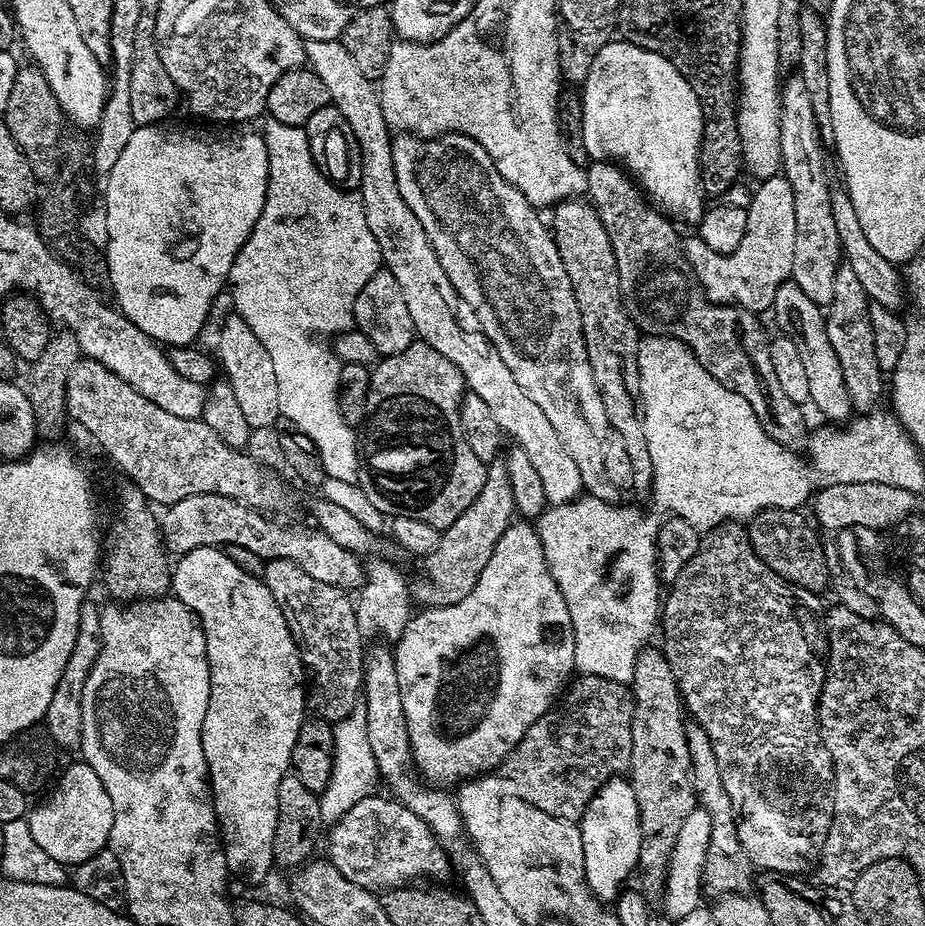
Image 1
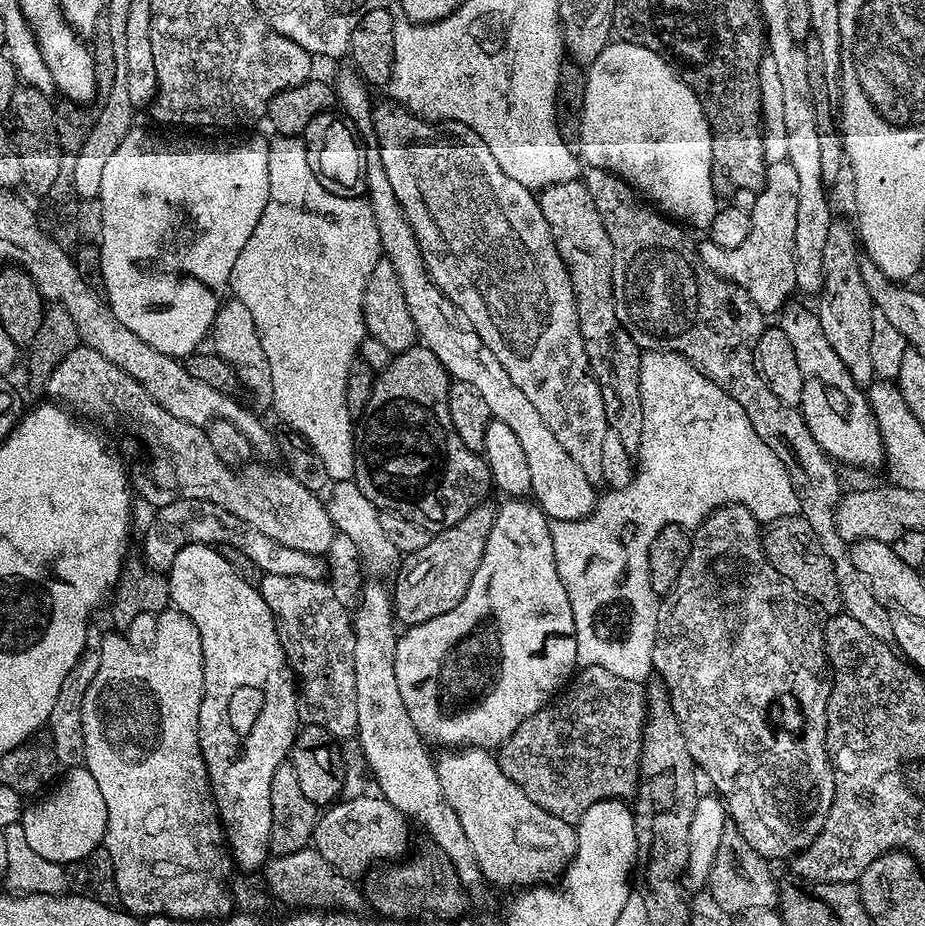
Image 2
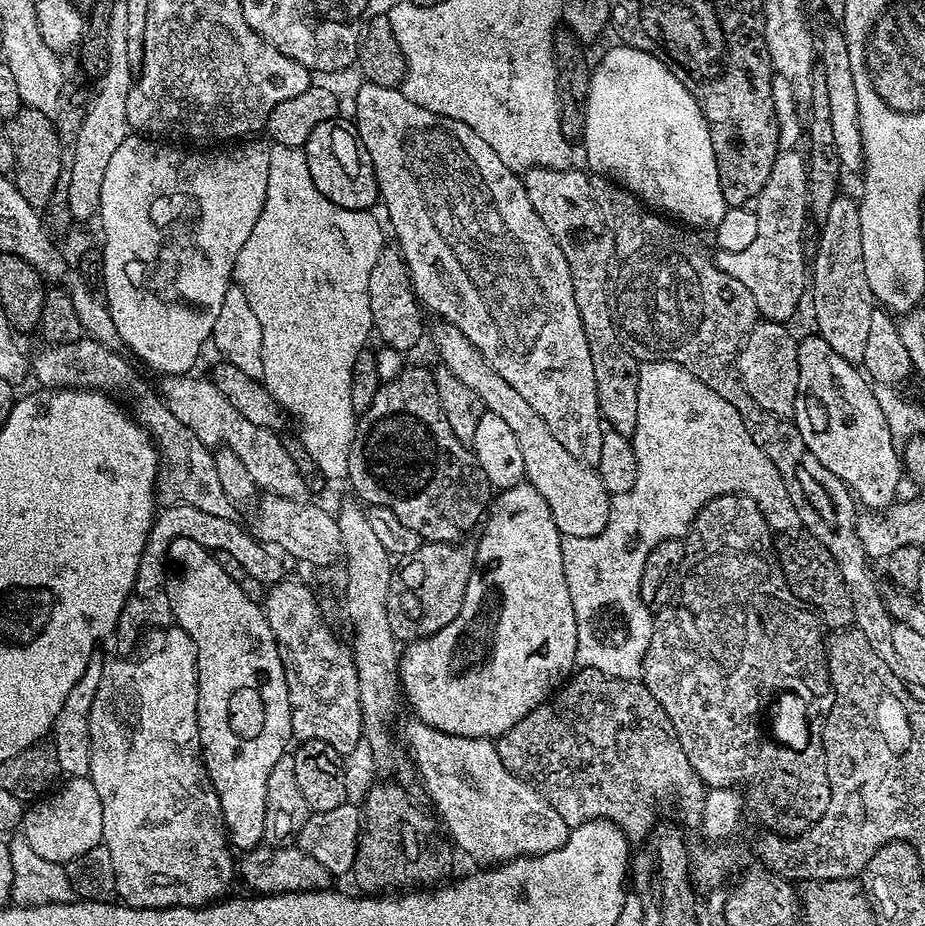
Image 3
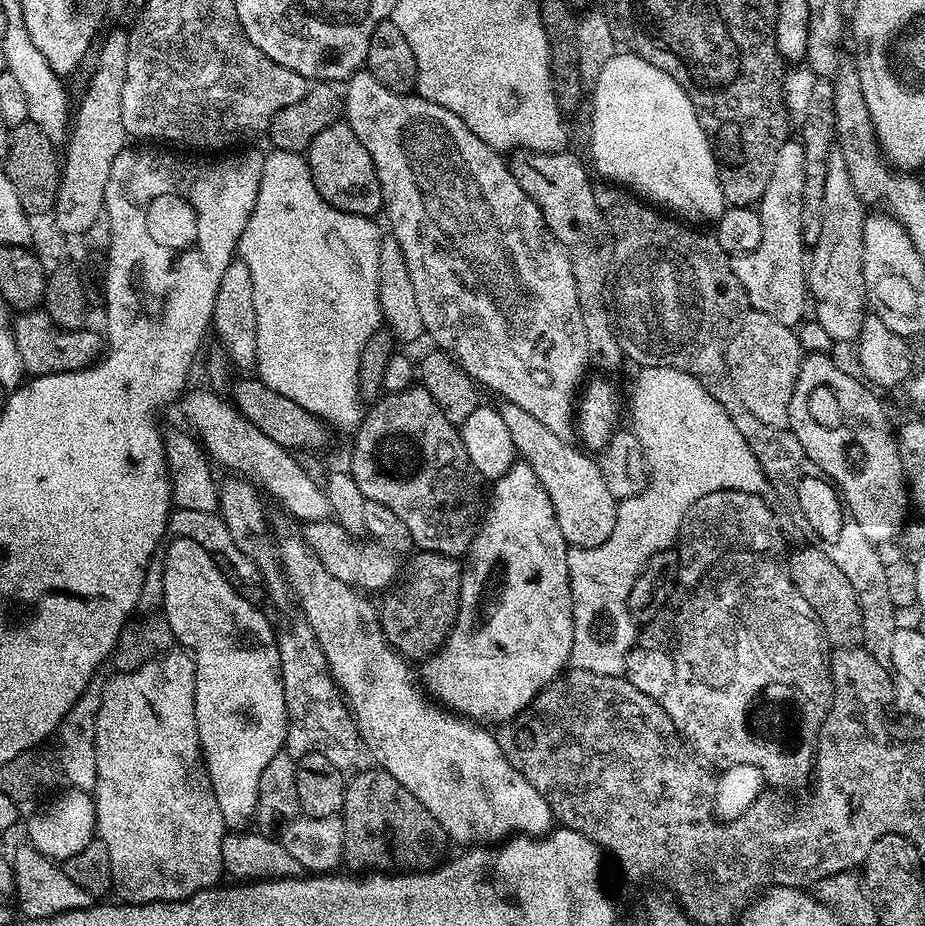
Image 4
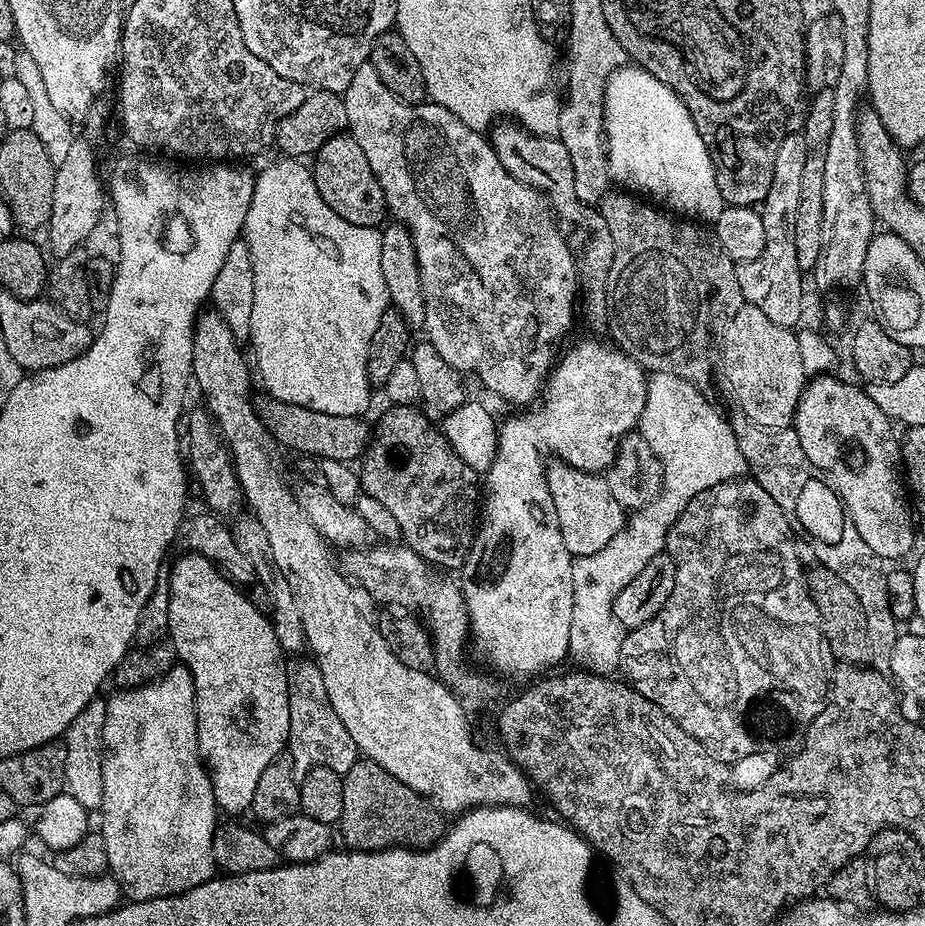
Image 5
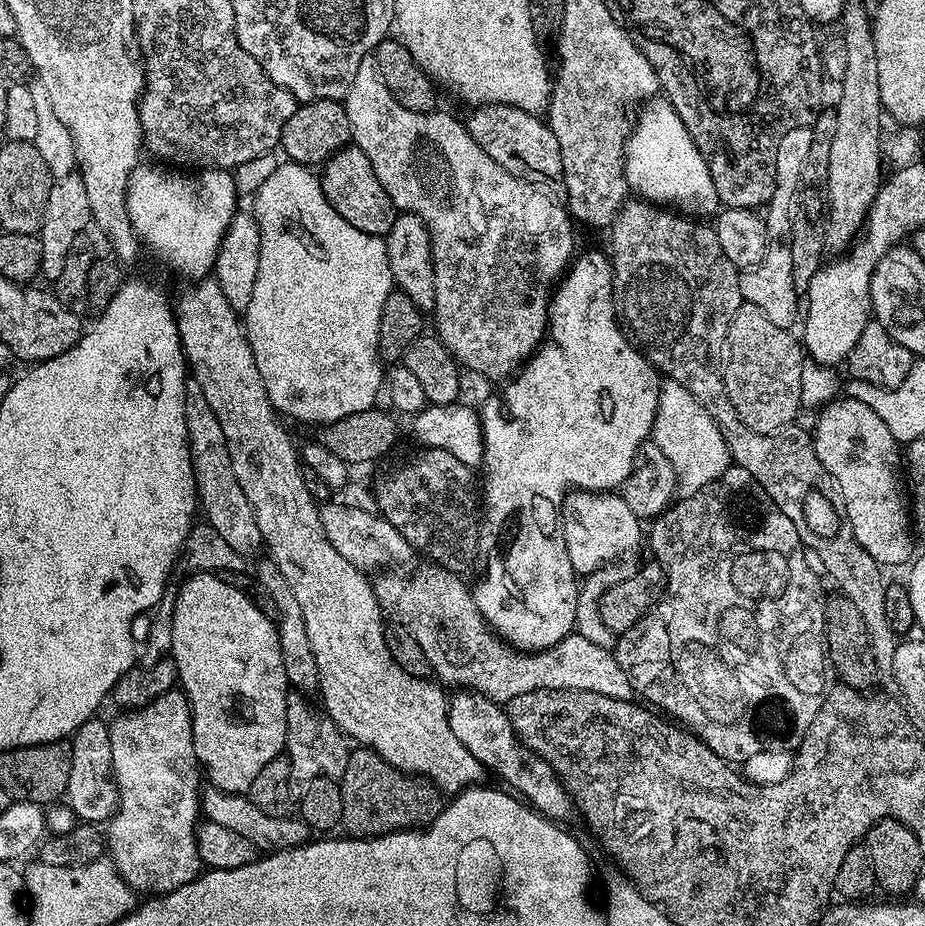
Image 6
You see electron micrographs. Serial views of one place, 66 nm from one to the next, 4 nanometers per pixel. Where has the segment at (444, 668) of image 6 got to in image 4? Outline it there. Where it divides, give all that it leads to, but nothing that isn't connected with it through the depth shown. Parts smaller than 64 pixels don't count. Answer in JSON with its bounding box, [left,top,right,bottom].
[302,518,402,594]

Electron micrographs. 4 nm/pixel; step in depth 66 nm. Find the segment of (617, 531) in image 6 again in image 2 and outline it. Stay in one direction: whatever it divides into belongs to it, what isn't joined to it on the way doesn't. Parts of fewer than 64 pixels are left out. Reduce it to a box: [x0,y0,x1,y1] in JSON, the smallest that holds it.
[362,146,597,521]

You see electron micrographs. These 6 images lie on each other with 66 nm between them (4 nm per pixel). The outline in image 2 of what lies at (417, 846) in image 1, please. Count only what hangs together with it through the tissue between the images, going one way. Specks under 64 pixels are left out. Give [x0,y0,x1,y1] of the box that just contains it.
[311,794,409,878]

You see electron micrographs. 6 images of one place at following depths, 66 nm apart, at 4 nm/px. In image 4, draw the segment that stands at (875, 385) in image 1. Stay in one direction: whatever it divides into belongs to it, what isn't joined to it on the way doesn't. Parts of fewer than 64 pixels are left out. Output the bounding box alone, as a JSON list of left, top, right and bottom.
[806,150,869,344]

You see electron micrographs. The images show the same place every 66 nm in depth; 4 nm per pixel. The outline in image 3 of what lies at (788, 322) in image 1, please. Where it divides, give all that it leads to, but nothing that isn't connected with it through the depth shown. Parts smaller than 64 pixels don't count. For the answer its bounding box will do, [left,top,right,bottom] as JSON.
[792,335,904,511]

